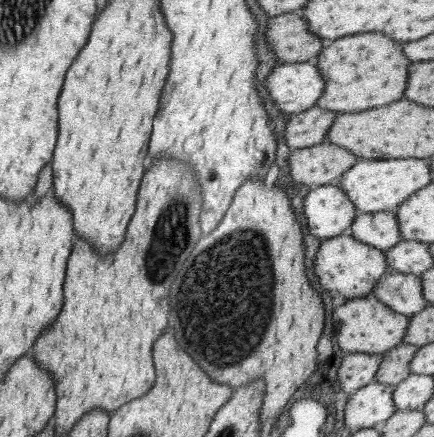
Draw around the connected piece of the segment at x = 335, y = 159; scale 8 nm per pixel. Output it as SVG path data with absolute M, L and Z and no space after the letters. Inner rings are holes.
M330 143L292 150L289 170L292 179L310 187L335 183L360 160L351 151Z

